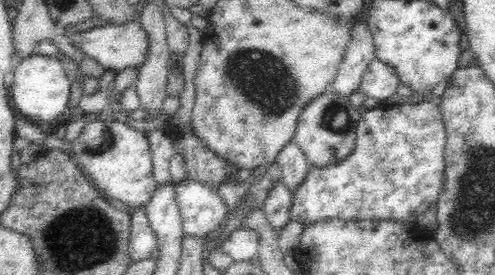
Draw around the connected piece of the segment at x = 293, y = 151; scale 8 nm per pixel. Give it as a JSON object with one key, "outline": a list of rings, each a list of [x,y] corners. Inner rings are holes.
{"outline":[[[290,140],[280,149],[273,165],[275,169],[278,169],[281,181],[292,192],[296,189],[296,185],[300,185],[304,175],[308,173],[309,161],[306,159],[302,148],[296,142]]]}

